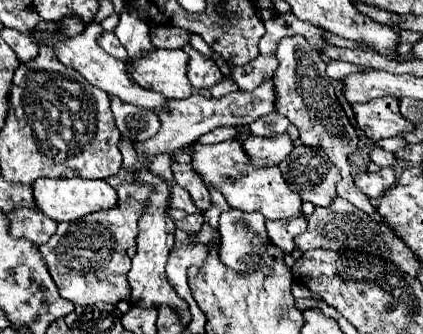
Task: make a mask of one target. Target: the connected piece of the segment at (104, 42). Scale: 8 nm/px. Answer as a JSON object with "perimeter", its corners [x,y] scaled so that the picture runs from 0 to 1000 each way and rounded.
{"perimeter":[[[241,96],[232,114],[232,132],[236,132],[236,144],[246,144],[270,174],[284,174],[284,180],[303,174],[298,144],[288,144],[288,132],[279,132],[279,114],[270,108],[270,96]]]}

